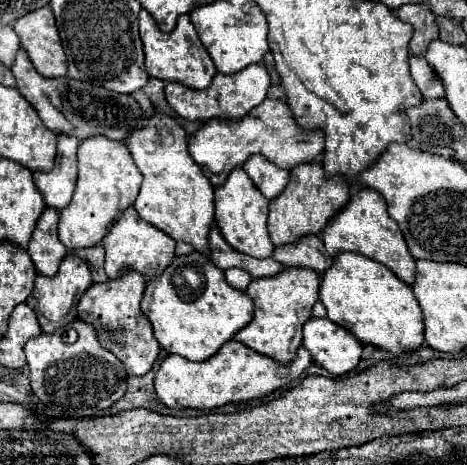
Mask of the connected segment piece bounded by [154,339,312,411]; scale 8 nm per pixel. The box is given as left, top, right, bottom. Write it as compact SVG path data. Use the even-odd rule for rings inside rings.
M228 341L220 347L220 351L200 363L188 361L178 355L168 355L154 379L154 389L168 409L182 411L182 409L214 409L222 407L226 403L240 403L248 399L260 399L270 395L272 391L288 385L290 381L298 379L312 363L310 353L300 347L296 353L296 359L288 365L278 365L274 359L268 359L266 355L258 355L250 347L238 341Z

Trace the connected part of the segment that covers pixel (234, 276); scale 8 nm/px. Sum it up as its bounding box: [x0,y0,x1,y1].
[224,269,252,291]

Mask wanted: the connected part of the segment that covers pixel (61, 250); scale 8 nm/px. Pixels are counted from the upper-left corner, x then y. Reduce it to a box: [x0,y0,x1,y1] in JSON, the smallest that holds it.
[28,207,66,275]

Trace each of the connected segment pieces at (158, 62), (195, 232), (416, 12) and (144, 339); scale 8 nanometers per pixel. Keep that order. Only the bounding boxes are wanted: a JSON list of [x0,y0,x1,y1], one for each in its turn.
[[140,11,218,89],[126,113,214,257],[396,3,438,57],[78,271,160,375]]

